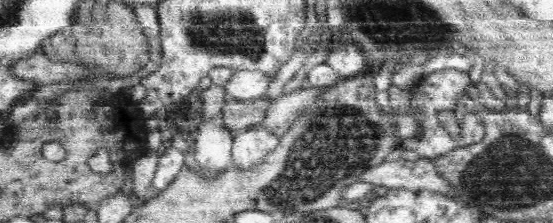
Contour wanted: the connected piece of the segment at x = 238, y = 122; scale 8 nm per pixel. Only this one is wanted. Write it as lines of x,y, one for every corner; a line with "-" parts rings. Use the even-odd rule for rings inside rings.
263,97
254,101
236,101
230,98
224,104
220,120
223,126
234,136
252,126
258,126
265,118
266,110
269,109
268,102

